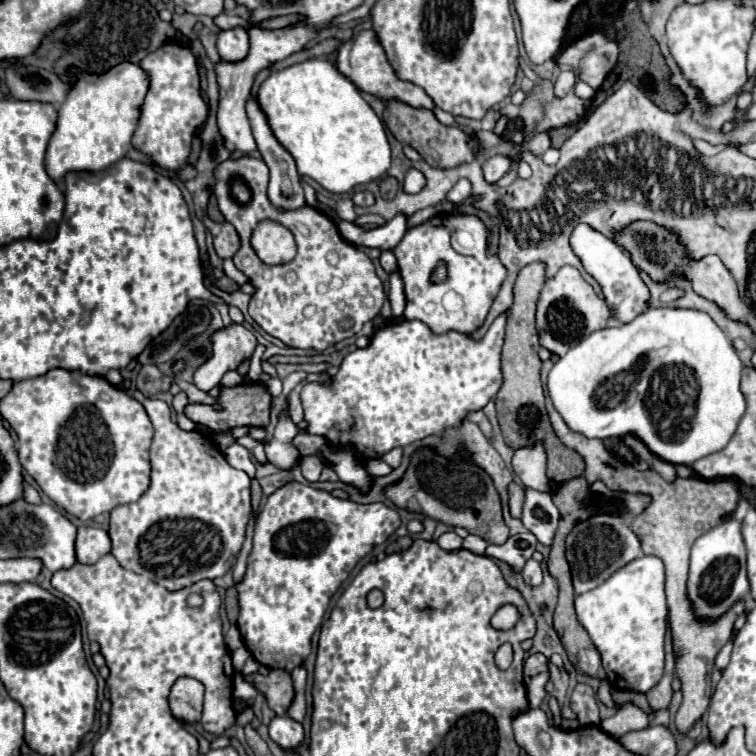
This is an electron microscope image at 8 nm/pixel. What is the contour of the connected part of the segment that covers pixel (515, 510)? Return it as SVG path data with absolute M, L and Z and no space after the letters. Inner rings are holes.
M510 483L508 493L510 493L510 515L520 517L522 515L522 503L524 503L524 487L518 483Z

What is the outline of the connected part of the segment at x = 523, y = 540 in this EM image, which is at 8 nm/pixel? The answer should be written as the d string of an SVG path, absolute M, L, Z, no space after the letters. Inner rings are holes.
M530 531L512 535L504 545L488 545L486 555L498 561L504 561L512 567L512 571L522 571L524 563L532 557L536 549L536 537Z

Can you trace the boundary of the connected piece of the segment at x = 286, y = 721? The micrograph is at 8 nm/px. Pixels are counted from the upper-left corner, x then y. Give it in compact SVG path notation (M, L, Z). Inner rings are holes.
M276 715L270 721L270 737L276 741L282 749L294 749L302 743L304 739L304 729L298 721L294 721L288 715Z

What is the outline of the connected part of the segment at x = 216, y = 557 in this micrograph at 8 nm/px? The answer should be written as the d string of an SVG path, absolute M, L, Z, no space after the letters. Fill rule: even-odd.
M136 389L128 393L144 405L154 427L154 439L150 447L152 475L150 487L138 501L120 505L110 513L108 533L112 537L112 555L124 569L138 573L168 591L190 587L202 579L222 577L236 563L246 537L246 525L250 517L250 477L244 471L230 467L220 449L210 439L198 431L182 431L172 421L170 407L164 401L148 399Z

